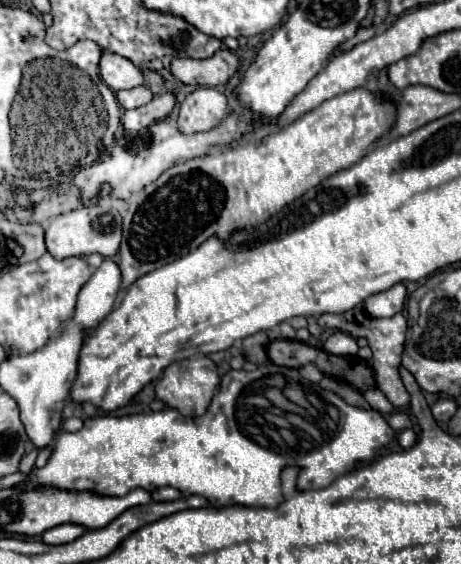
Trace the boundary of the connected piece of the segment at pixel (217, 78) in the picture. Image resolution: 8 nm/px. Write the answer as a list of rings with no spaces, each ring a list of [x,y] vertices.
[[[222,48],[206,60],[174,58],[170,62],[170,72],[176,80],[190,86],[218,86],[228,82],[228,78],[238,70],[238,64],[238,56],[228,48]]]

